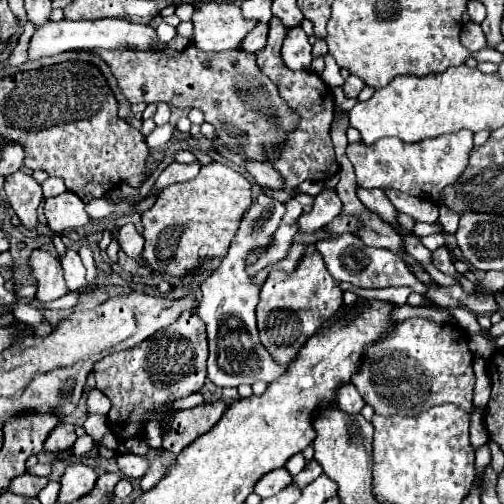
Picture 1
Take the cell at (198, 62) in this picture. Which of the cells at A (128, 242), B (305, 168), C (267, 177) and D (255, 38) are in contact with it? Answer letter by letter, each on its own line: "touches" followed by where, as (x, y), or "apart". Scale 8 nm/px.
A: apart
B: touches (280, 98)
C: touches (253, 159)
D: touches (246, 51)

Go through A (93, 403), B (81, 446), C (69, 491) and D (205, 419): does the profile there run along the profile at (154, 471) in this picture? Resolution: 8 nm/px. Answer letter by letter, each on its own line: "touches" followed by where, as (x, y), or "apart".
A: apart
B: apart
C: apart
D: touches (168, 449)

